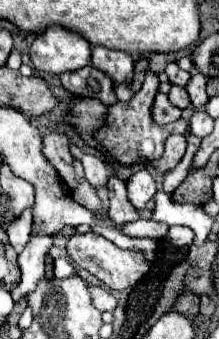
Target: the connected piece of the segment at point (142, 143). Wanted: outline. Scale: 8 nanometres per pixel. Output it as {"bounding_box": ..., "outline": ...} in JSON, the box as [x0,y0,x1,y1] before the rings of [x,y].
{"bounding_box":[95,71,189,165],"outline":[[[147,71],[145,73],[145,81],[143,81],[143,87],[131,97],[131,101],[127,103],[115,103],[109,107],[109,113],[107,113],[107,123],[101,131],[95,133],[95,137],[99,139],[99,143],[121,163],[125,165],[131,165],[131,163],[137,163],[137,161],[153,161],[157,159],[161,153],[163,153],[163,145],[165,145],[165,139],[171,135],[171,133],[187,133],[189,125],[185,119],[177,119],[173,123],[167,123],[167,125],[159,125],[159,123],[153,123],[153,99],[155,95],[159,93],[159,77],[157,73],[153,71]]]}

